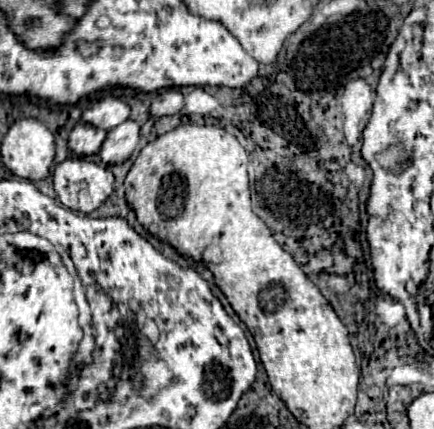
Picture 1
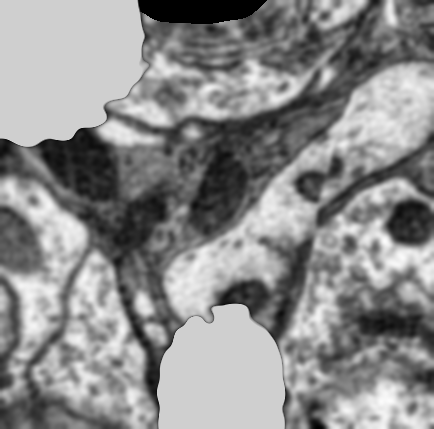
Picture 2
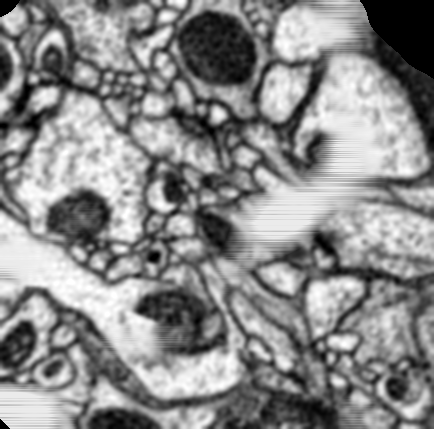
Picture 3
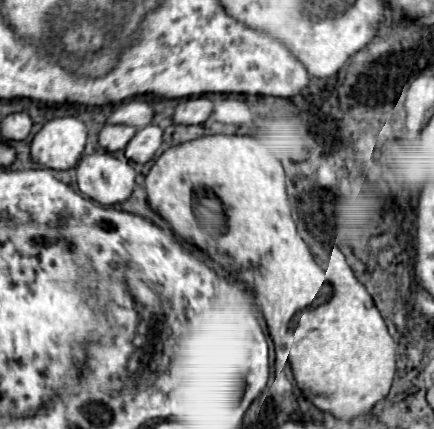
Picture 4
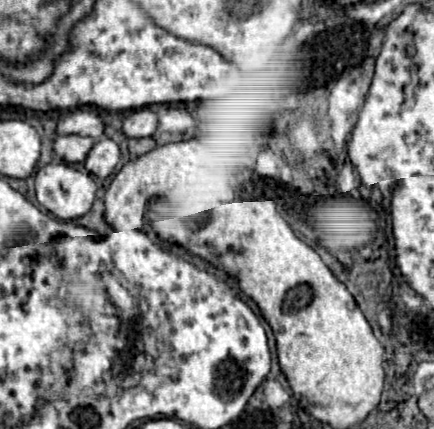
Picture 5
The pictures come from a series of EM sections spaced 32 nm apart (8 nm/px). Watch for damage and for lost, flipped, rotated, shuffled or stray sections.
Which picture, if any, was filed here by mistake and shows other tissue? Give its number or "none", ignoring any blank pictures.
3

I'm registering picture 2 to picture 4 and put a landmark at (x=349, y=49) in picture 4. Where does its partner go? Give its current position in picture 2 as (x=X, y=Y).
(x=56, y=206)

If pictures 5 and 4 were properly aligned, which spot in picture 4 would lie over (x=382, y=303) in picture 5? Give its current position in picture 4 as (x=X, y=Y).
(x=399, y=304)

